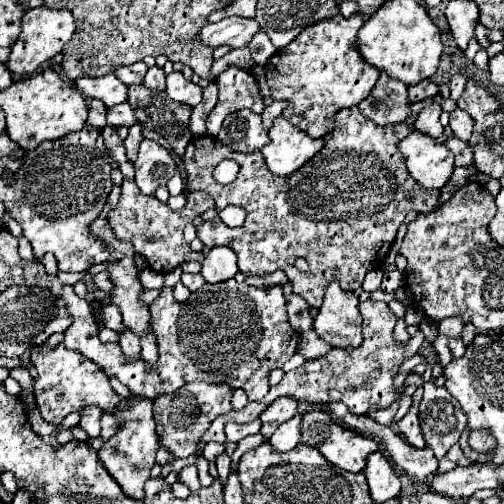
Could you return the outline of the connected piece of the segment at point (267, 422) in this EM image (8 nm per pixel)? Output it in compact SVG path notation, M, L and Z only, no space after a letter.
M277 399L277 401L275 401L267 411L263 411L261 417L259 417L261 423L263 423L261 435L263 435L265 439L269 439L281 423L289 421L289 419L295 415L295 411L297 411L297 401L295 401L295 399Z

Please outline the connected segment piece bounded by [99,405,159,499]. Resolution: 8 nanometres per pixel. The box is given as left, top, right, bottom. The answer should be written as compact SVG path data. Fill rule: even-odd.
M117 405L115 417L123 421L123 427L103 445L103 449L99 449L99 461L127 497L143 499L145 497L143 485L149 479L149 471L155 463L155 453L159 449L155 421L125 421L125 405Z

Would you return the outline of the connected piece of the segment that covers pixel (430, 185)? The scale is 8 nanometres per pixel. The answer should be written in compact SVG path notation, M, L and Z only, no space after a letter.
M413 131L399 143L399 151L405 155L411 177L425 189L441 191L449 183L455 169L455 157L445 145L425 133Z

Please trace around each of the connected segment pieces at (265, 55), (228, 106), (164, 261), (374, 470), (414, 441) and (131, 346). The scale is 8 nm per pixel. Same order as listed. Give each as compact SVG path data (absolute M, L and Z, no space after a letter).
M259 31L259 33L251 39L249 51L251 51L251 57L253 57L253 61L255 61L257 65L265 65L265 63L273 57L273 53L277 53L277 49L275 49L273 43L271 43L271 39L269 39L263 31Z
M227 67L219 77L217 77L217 87L219 87L219 101L215 109L207 117L207 135L217 135L221 129L221 123L227 115L239 109L253 109L261 113L265 109L263 97L259 93L257 81L251 71L239 69L239 67Z
M105 125L101 135L105 137L105 145L109 147L111 155L117 159L119 163L119 169L123 173L123 193L121 193L121 199L119 199L119 205L115 207L115 211L109 213L109 223L115 231L115 235L119 239L125 239L125 241L131 241L135 251L141 253L145 259L147 259L147 265L151 269L155 269L157 273L167 273L175 267L179 267L181 263L185 261L201 261L203 259L203 253L197 253L197 251L191 251L191 247L183 241L183 229L187 223L191 223L195 217L203 215L209 207L213 207L213 199L203 193L203 191L191 191L189 193L189 199L185 203L183 209L179 211L171 211L167 207L167 203L161 203L159 199L155 197L149 197L149 195L143 195L135 181L133 181L133 175L135 175L135 169L133 169L133 163L127 159L125 155L125 147L123 147L123 141L119 139L117 135L117 129L111 127L111 125Z
M375 451L369 455L367 467L363 469L363 473L367 475L371 497L375 499L375 503L385 503L393 497L399 497L401 481L399 481L397 469L389 461L389 457L385 457L381 451Z
M411 405L409 413L397 423L401 435L405 437L405 441L409 441L413 447L425 447L425 439L421 433L421 425L419 425L419 407Z
M127 329L125 333L121 333L119 337L121 337L121 339L119 339L119 345L121 345L123 353L125 353L127 357L139 357L139 353L141 353L139 337L137 337L137 335L133 335L129 329Z

